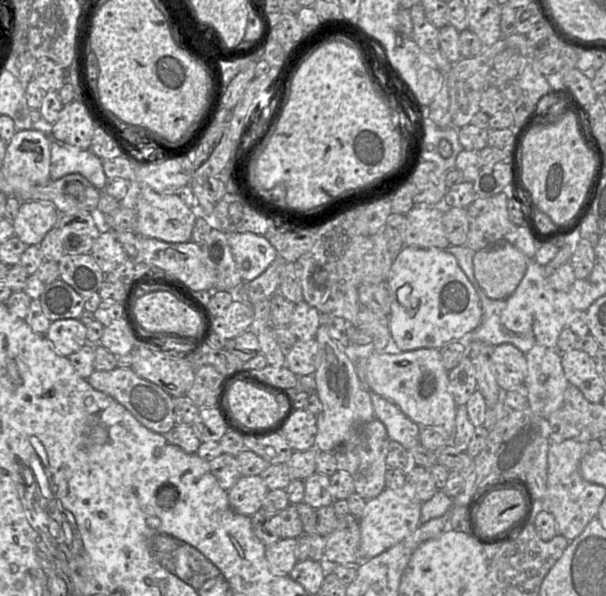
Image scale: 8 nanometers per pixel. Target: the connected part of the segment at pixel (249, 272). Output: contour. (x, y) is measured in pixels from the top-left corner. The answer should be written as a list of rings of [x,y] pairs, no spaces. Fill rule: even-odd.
[[[252,232],[225,234],[244,282],[259,277],[278,258],[276,249],[262,235]]]

